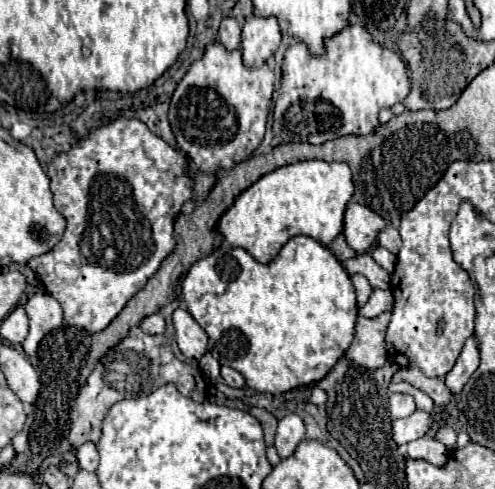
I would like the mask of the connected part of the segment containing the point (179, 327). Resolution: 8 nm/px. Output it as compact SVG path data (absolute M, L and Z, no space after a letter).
M176 309L172 313L172 323L176 329L176 343L182 355L200 359L208 351L206 331L194 321L194 317L186 309Z

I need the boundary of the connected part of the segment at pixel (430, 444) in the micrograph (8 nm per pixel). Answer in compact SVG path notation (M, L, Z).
M430 435L422 437L420 441L408 443L406 455L414 461L420 459L420 461L426 461L426 463L436 465L436 467L444 467L444 463L448 461L448 451L444 449L444 445L436 439L432 439Z

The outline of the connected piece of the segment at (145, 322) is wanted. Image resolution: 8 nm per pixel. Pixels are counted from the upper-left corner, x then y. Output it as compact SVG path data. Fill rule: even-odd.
M160 313L148 315L146 319L142 319L142 323L140 323L140 329L142 329L144 333L152 333L152 335L164 333L164 317L162 317Z

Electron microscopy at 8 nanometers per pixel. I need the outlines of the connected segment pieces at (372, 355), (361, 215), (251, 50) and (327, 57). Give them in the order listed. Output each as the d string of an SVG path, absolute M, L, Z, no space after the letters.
M390 311L380 313L374 319L356 319L356 335L346 351L346 357L360 367L380 369L386 363L386 329L390 323Z
M352 203L344 215L344 237L356 253L366 253L378 243L380 231L386 229L386 221L360 203Z
M252 15L242 27L242 57L244 65L260 67L274 55L280 45L280 27L276 17Z
M360 25L326 37L322 55L312 55L306 43L294 41L284 55L282 69L282 89L274 107L274 133L284 143L324 143L350 133L372 133L378 125L378 111L404 101L410 91L400 55L374 43L372 35Z

